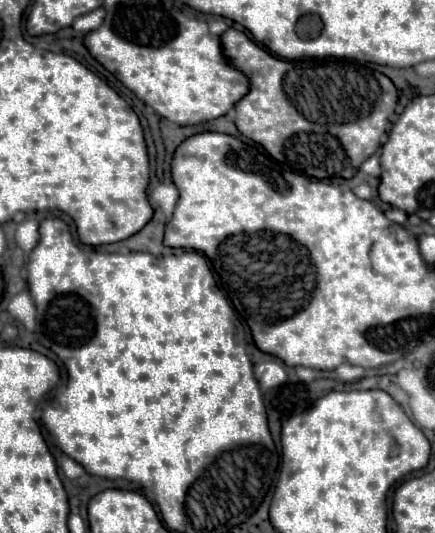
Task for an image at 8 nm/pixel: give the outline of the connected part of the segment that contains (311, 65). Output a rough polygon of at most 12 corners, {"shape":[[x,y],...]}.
{"shape":[[238,29],[234,123],[292,171],[352,179],[398,103],[346,59],[276,59]]}

